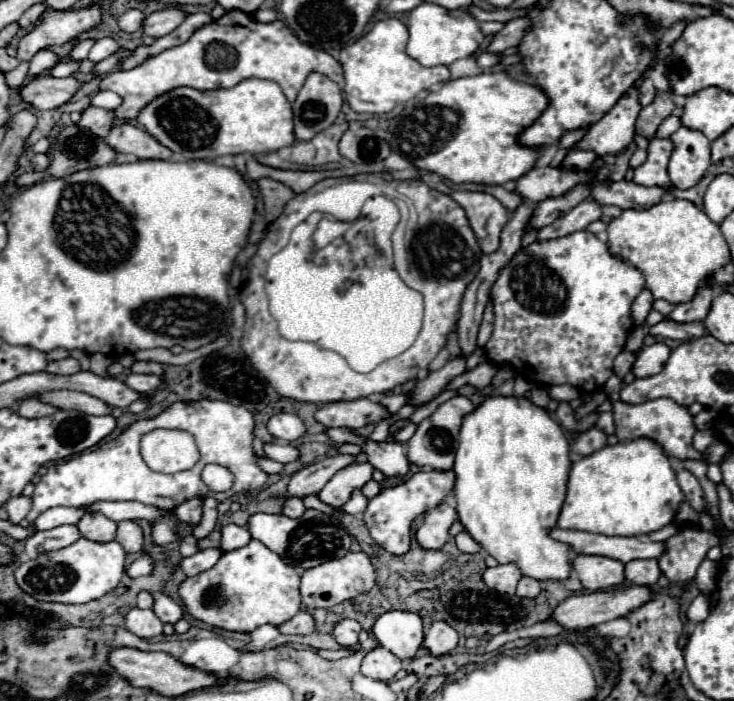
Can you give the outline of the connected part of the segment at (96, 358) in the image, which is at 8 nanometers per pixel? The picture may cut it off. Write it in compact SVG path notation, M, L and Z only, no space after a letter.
M92 354L90 356L90 370L98 376L108 376L106 374L106 366L112 362L110 356L102 356L102 354Z

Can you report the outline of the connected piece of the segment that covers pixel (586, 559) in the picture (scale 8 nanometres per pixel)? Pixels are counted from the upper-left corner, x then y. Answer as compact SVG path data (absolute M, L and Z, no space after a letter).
M576 556L574 570L590 592L610 590L624 582L624 564L606 556Z

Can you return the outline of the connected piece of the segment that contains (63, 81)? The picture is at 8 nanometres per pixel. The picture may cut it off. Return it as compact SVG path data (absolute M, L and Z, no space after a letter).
M36 76L26 86L20 88L24 102L36 110L58 108L78 92L80 82L74 76L54 78L54 76Z

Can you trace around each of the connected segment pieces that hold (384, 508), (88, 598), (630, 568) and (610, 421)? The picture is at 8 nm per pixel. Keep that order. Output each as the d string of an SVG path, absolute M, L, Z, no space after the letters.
M420 470L408 478L404 478L402 484L398 484L396 488L382 488L374 498L368 500L368 508L364 510L364 524L370 530L370 536L376 540L378 546L382 546L386 552L402 556L410 550L410 542L412 542L412 522L436 508L440 502L444 502L444 498L454 490L454 470L446 470L446 472L438 472L438 470Z
M80 538L62 550L44 552L34 560L24 560L20 566L16 566L14 578L22 592L34 596L40 602L84 604L102 598L120 584L124 576L124 560L126 552L118 542L100 544Z
M632 560L626 564L626 580L636 586L652 588L660 578L660 566L656 560Z
M602 412L596 420L596 426L606 432L606 434L614 434L614 418L612 418L612 412Z

